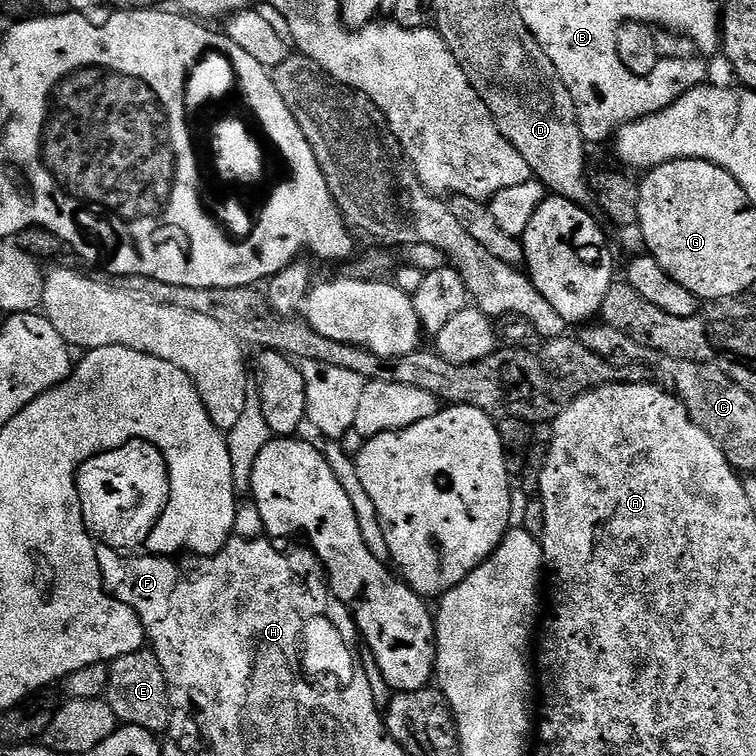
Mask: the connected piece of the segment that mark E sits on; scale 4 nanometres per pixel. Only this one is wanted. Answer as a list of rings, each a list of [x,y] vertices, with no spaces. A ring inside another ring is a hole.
[[[141,650],[111,661],[108,670],[108,691],[106,693],[106,699],[110,710],[114,710],[116,719],[121,725],[133,724],[153,734],[167,733],[170,722],[172,721],[172,703],[168,697],[166,674],[162,674],[162,666],[152,651]]]

